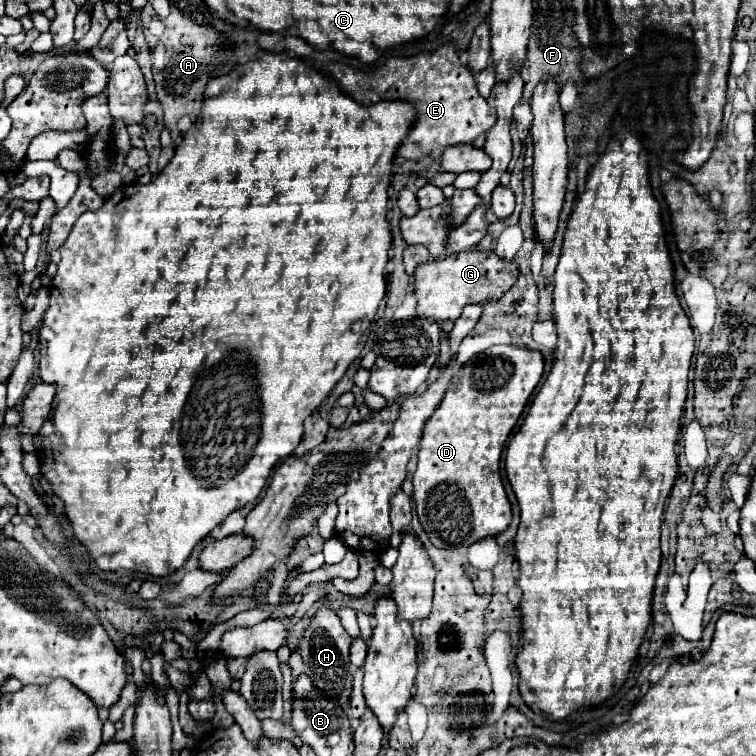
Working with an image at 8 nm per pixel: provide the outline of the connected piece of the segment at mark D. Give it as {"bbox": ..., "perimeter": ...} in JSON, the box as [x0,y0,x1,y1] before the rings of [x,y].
{"bbox":[413,345,543,547],"perimeter":[[[495,345],[493,349],[477,353],[453,375],[441,405],[423,427],[417,471],[413,475],[417,517],[435,547],[469,547],[475,541],[495,537],[509,527],[511,505],[501,483],[499,459],[503,445],[521,417],[533,389],[541,381],[541,375],[543,355],[515,345]]]}

